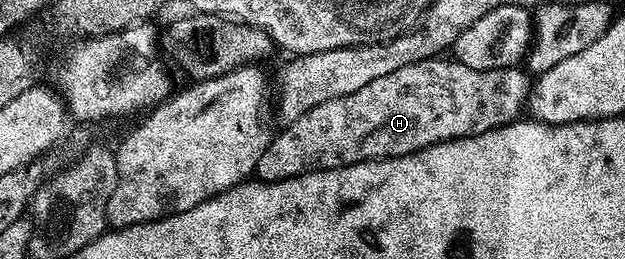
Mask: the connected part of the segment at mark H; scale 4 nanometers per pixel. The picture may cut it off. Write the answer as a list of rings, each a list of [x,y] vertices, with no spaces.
[[[448,57],[406,65],[386,77],[378,77],[378,81],[370,81],[370,85],[358,89],[358,93],[346,93],[346,97],[334,97],[334,101],[322,101],[322,105],[314,105],[314,109],[302,113],[302,117],[280,129],[284,131],[277,130],[262,157],[258,157],[255,178],[261,183],[277,183],[311,171],[338,169],[371,159],[409,155],[435,143],[445,143],[451,139],[469,139],[478,133],[505,127],[519,116],[516,115],[519,111],[525,110],[528,102],[530,79],[521,71],[517,66],[481,71],[466,69],[466,65]]]

